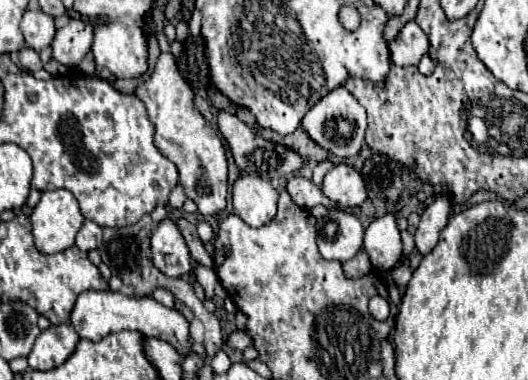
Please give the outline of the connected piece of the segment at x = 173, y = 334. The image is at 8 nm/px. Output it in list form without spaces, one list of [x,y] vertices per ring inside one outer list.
[[[87,290],[77,298],[77,302],[71,310],[71,326],[75,328],[75,332],[81,338],[87,338],[93,342],[101,340],[109,332],[137,330],[143,336],[155,336],[155,338],[169,342],[181,356],[193,354],[193,346],[191,346],[191,338],[189,338],[189,322],[185,320],[185,316],[177,310],[169,310],[169,308],[161,306],[151,296],[143,296],[143,298],[135,300],[135,298],[127,298],[123,294],[117,294],[117,292]]]

